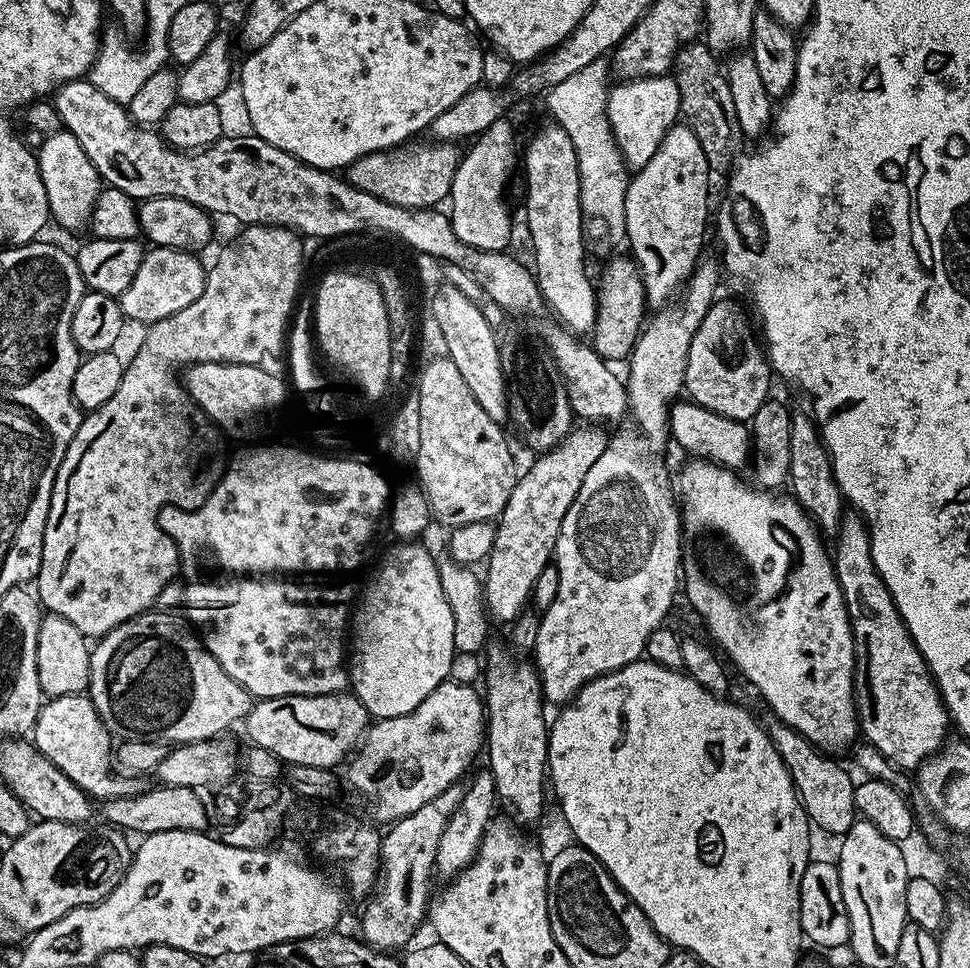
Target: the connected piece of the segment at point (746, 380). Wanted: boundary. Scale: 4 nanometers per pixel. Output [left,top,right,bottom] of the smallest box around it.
[684,299,774,422]

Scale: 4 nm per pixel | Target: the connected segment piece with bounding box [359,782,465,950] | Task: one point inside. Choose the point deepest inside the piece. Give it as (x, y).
(408, 851)

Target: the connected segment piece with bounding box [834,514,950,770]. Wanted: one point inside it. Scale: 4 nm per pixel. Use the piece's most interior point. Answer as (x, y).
(899, 710)

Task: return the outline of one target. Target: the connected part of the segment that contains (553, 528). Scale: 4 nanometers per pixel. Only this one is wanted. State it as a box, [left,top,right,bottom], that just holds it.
[482,427,609,622]

